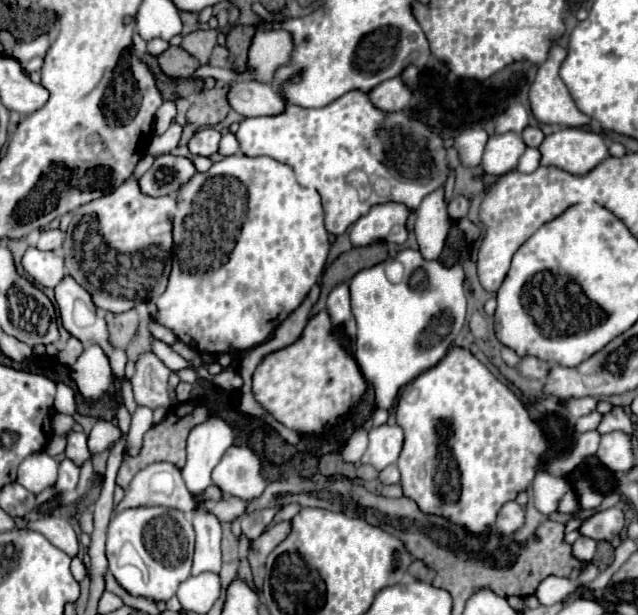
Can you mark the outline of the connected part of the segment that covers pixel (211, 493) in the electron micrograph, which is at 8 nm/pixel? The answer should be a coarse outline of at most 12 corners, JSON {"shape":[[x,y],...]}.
{"shape":[[209,486],[203,494],[193,496],[195,502],[219,502],[225,494],[217,486]]}

